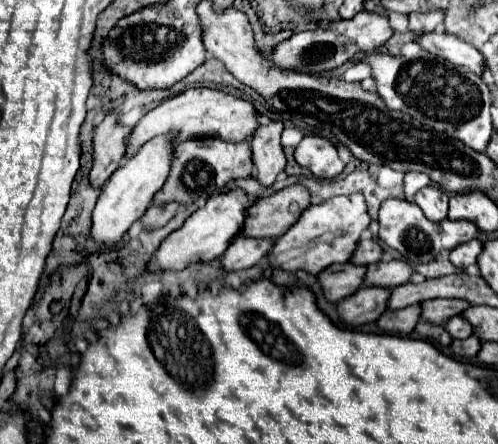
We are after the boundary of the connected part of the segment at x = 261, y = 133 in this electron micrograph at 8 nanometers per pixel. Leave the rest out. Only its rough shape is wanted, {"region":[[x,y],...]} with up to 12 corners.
{"region":[[282,121],[252,137],[254,177],[270,187],[286,167]]}

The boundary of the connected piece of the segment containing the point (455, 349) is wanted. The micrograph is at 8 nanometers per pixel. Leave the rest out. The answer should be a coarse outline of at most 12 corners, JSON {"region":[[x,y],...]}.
{"region":[[474,335],[452,341],[450,351],[460,359],[472,359],[480,349]]}

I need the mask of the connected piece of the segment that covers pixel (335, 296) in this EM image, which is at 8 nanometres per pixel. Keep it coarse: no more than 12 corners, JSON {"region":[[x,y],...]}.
{"region":[[330,265],[318,273],[324,299],[336,303],[362,287],[366,267]]}

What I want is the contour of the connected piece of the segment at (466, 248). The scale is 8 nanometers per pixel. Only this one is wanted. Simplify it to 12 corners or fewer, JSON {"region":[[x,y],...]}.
{"region":[[472,239],[450,251],[458,269],[476,265],[482,243]]}

